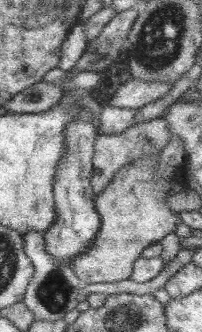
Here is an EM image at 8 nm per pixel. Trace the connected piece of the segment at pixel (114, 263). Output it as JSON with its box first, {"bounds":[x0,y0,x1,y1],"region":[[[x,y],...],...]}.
{"bounds":[68,154,180,283],"region":[[[153,154],[152,156],[141,156],[132,162],[128,162],[112,177],[110,183],[104,187],[104,190],[96,194],[94,204],[101,222],[99,231],[87,251],[76,255],[68,263],[68,265],[71,265],[76,277],[81,279],[83,283],[114,283],[129,279],[133,264],[140,257],[140,253],[148,245],[159,242],[164,235],[173,233],[176,230],[180,217],[168,204],[168,197],[173,193],[170,192],[170,187],[172,182],[175,182],[175,179],[173,175],[169,178],[159,174],[154,176],[159,160],[159,155]]]}

